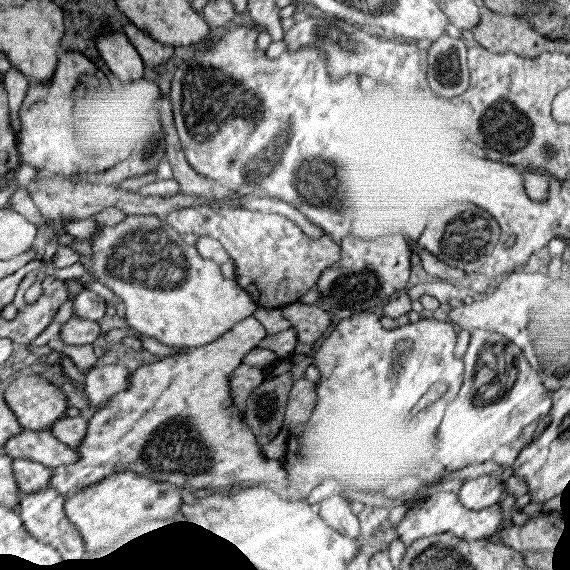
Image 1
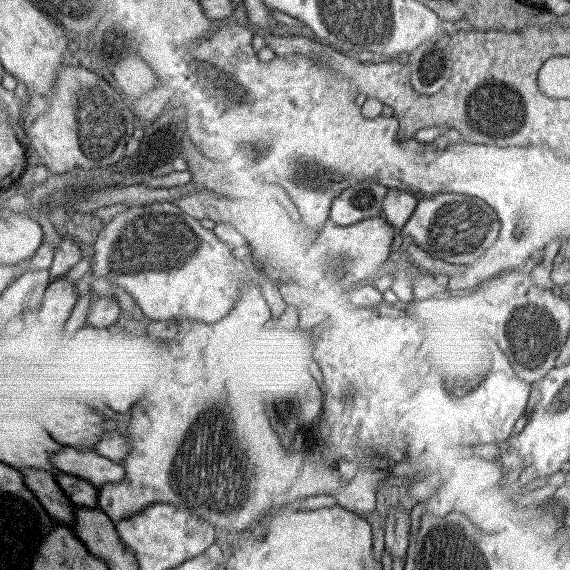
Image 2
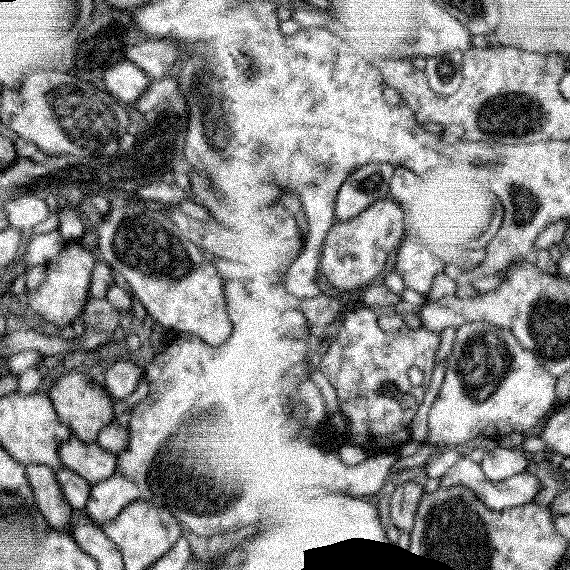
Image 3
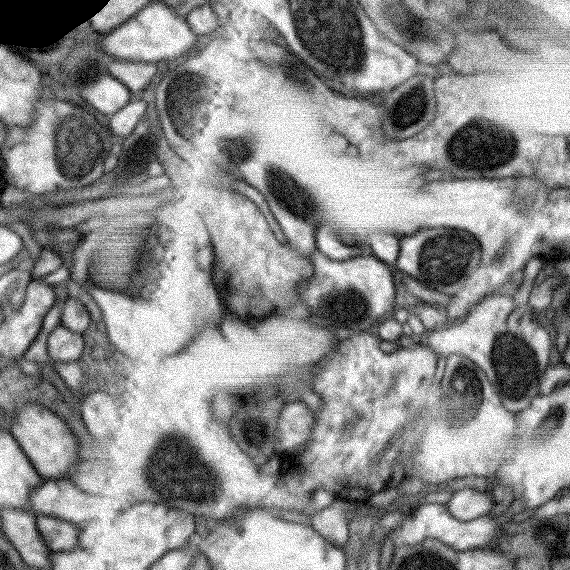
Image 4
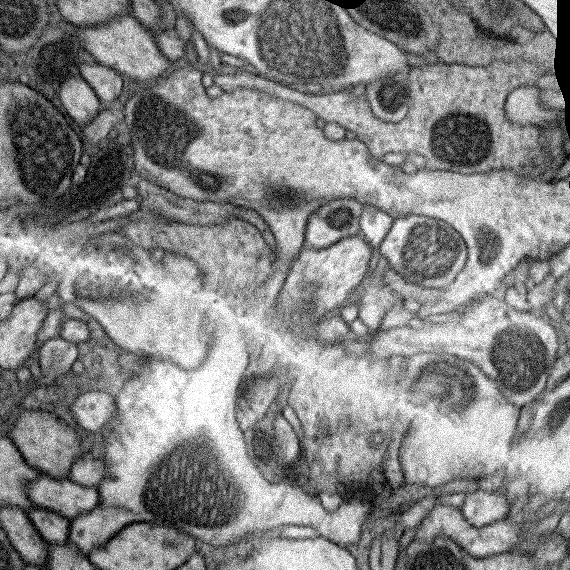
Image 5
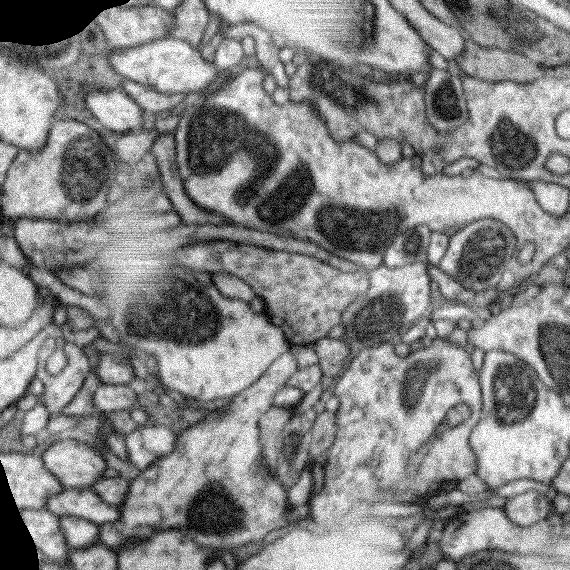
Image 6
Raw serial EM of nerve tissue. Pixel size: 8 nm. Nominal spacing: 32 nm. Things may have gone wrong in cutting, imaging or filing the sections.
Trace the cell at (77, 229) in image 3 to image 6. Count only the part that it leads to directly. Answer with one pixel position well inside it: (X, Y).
(78, 320)

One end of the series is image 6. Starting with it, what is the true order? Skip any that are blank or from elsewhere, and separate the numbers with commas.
6, 1, 4, 2, 5, 3

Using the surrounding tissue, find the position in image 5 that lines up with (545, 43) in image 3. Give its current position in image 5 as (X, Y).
(488, 57)

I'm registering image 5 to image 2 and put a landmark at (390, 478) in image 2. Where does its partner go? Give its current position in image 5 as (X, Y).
(374, 512)

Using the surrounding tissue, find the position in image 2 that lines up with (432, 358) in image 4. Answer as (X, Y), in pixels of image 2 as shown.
(421, 325)

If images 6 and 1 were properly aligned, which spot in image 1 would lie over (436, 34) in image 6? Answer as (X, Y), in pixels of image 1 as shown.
(449, 2)

